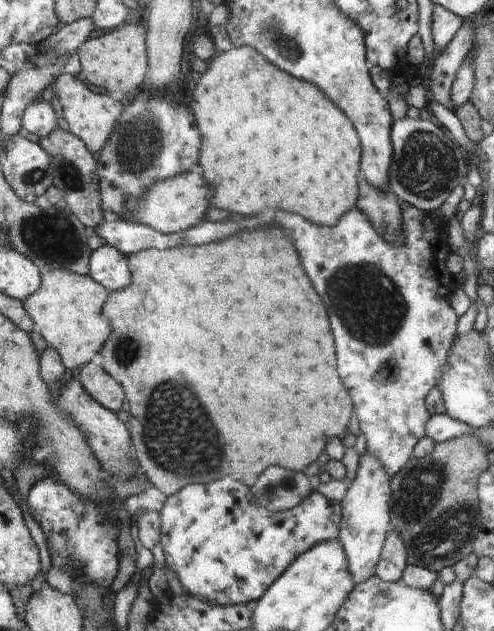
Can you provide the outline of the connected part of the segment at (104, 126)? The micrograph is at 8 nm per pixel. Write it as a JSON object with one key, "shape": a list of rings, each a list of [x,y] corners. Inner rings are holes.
{"shape":[[[63,73],[56,78],[55,91],[62,104],[63,118],[66,120],[69,130],[84,142],[92,154],[97,156],[98,152],[108,144],[108,140],[125,110],[122,106],[123,102],[116,102],[112,98],[112,94],[108,96],[108,94],[90,90],[76,75],[70,73]]]}

